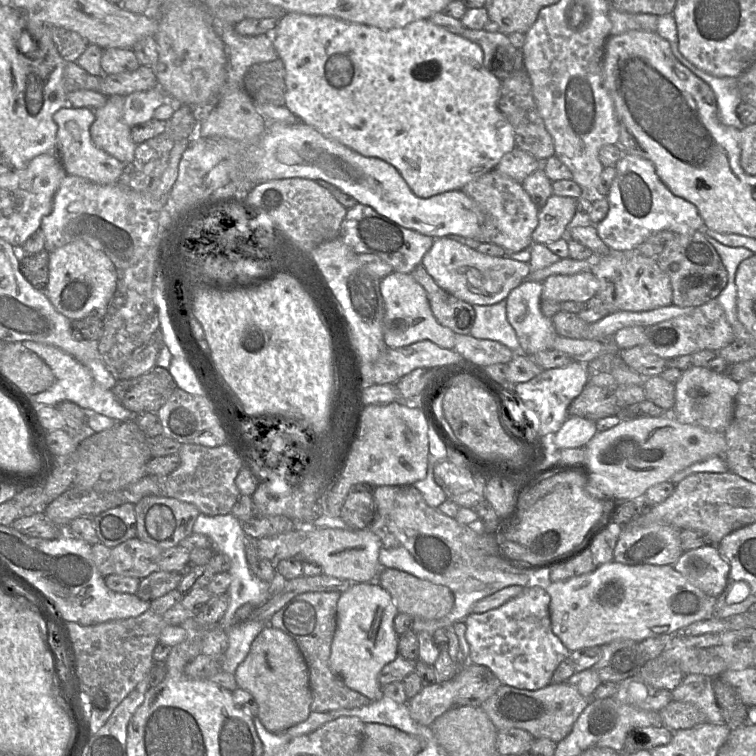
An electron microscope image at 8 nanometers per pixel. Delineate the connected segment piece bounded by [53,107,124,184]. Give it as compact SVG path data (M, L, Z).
M63 107L53 115L58 126L56 154L67 175L82 177L96 184L115 183L124 172L124 164L97 148L92 142L90 127L95 120L94 111L88 108Z

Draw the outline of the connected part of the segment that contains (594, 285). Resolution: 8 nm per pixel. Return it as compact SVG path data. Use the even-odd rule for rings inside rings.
M591 271L573 275L552 275L542 283L541 300L558 303L566 301L585 303L599 290L599 282Z

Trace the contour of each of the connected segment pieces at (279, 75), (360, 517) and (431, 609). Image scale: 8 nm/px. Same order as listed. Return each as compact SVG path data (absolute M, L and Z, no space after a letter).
M283 61L260 62L252 65L244 76L244 88L257 103L285 105L285 67Z
M360 484L358 488L352 489L346 496L339 517L350 527L369 528L376 519L374 488L368 484Z
M381 568L377 582L389 592L398 613L409 614L413 618L439 620L449 614L454 606L453 595L447 587L398 569Z

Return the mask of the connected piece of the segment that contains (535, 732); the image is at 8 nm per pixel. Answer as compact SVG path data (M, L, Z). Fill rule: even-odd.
M567 682L549 684L538 690L502 685L480 707L497 730L519 728L527 731L534 738L547 738L558 743L570 733L574 723L591 699L583 697Z

